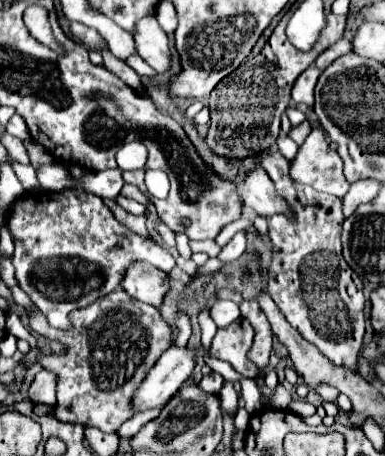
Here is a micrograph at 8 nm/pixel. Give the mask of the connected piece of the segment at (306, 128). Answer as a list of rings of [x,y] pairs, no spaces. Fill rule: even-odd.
[[[305,119],[301,125],[297,125],[297,127],[293,127],[293,129],[289,131],[289,137],[291,137],[297,145],[301,145],[301,143],[305,141],[305,137],[309,135],[309,131],[311,131],[311,125],[309,125],[309,121]]]

